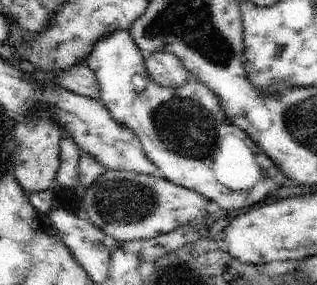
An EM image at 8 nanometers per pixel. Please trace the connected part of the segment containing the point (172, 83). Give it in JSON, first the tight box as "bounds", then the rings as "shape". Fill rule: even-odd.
{"bounds":[144,50,191,88],"shape":[[[166,50],[152,52],[148,58],[145,58],[144,66],[148,76],[165,88],[180,88],[182,84],[186,85],[191,80],[182,61]]]}

